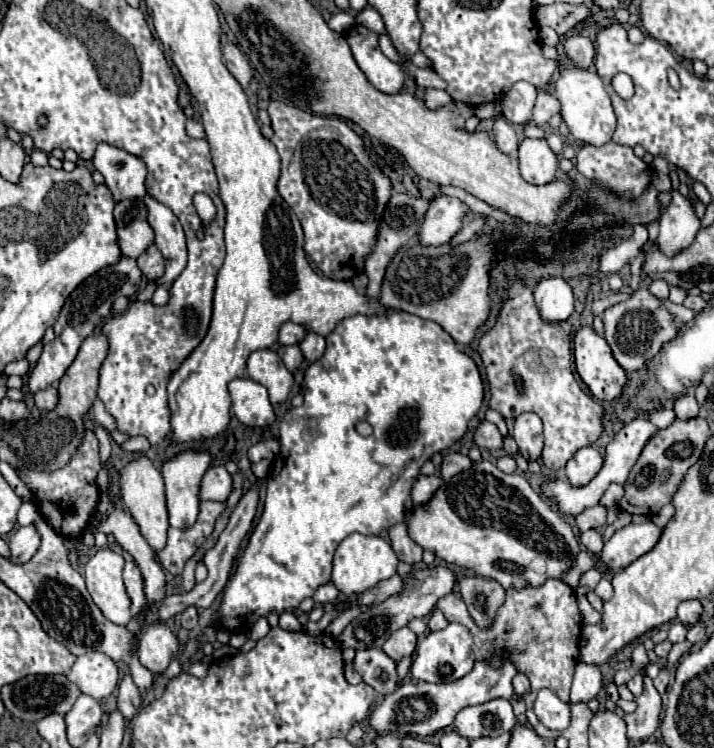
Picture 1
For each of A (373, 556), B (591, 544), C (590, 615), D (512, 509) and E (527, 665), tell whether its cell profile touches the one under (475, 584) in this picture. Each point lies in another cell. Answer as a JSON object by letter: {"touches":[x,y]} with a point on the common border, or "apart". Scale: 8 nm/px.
{"A":"apart","B":"apart","C":"apart","D":{"touches":[491,579]},"E":{"touches":[472,617]}}

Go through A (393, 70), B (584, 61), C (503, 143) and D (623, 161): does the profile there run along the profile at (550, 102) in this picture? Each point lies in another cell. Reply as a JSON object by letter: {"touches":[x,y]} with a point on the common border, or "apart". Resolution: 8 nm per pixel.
{"A":"apart","B":"apart","C":"apart","D":"apart"}

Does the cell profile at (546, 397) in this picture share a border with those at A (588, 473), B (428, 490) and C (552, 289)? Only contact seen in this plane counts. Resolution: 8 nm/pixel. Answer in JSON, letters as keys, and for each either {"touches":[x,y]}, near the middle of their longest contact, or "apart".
{"A":{"touches":[575,453]},"B":"apart","C":{"touches":[541,317]}}

